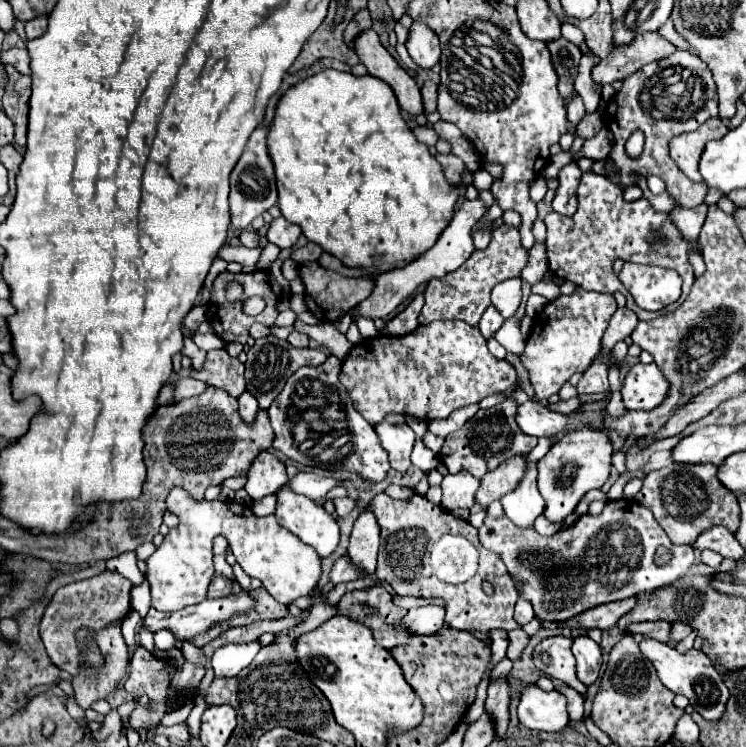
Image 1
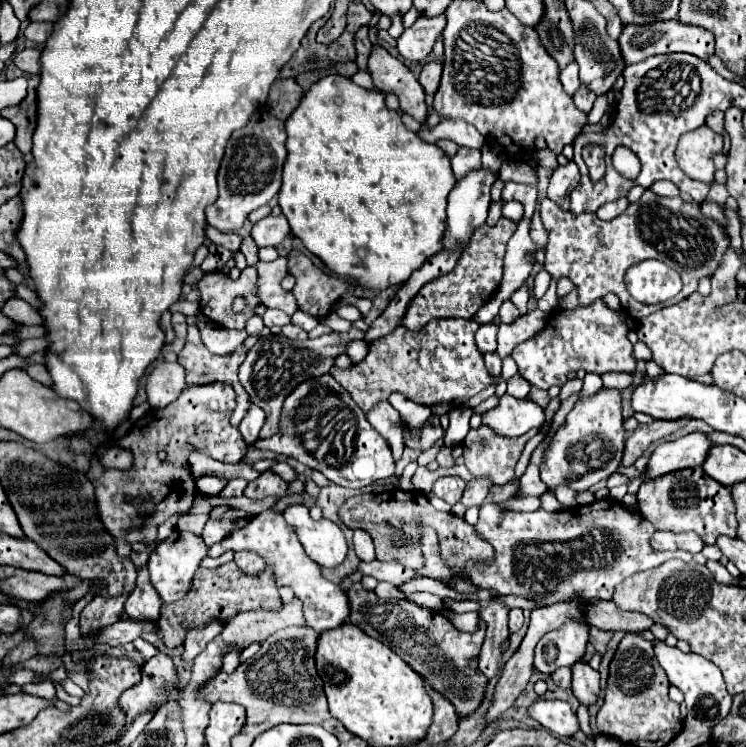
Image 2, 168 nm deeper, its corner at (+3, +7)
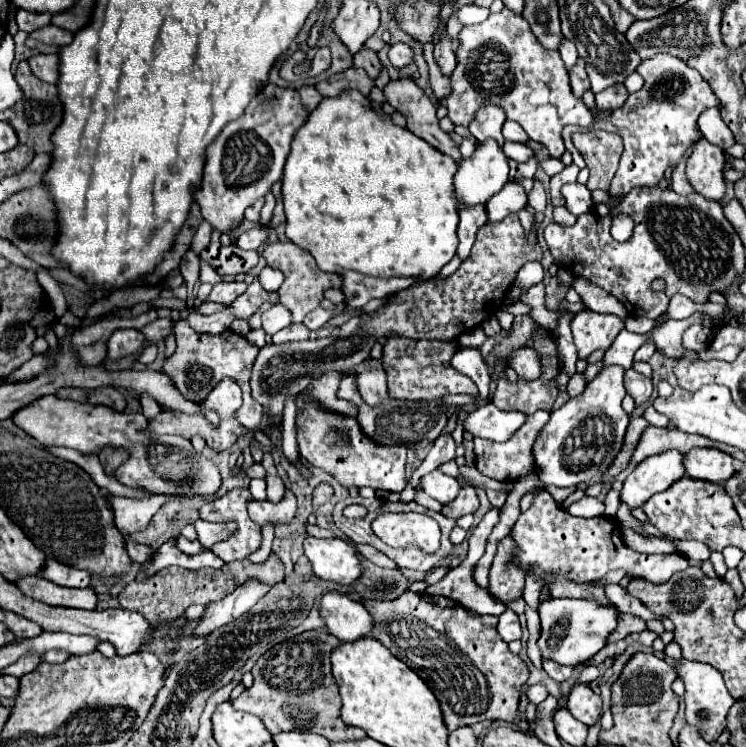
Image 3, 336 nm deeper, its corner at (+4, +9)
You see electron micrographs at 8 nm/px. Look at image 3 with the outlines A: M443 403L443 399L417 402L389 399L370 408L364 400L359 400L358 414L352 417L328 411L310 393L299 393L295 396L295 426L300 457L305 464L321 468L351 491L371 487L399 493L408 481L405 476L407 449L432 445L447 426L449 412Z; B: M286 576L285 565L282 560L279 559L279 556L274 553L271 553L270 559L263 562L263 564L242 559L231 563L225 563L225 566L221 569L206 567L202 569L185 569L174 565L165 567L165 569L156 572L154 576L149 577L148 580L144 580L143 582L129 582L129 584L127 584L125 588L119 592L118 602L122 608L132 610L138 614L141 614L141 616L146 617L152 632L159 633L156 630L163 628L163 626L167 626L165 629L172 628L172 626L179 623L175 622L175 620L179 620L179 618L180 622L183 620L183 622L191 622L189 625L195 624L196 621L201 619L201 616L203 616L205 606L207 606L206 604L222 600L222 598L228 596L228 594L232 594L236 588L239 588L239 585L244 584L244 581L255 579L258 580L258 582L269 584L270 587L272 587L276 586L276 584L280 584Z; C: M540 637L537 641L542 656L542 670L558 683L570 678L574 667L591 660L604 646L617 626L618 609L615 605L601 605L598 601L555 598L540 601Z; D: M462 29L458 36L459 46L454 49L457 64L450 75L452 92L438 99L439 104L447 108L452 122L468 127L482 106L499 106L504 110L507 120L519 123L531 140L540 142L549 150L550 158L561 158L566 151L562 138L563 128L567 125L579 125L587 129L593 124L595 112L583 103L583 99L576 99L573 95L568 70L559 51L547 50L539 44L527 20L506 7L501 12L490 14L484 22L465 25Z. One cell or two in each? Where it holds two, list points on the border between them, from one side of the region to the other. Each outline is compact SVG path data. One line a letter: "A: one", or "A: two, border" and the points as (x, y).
A: two, border (356, 417), (362, 431), (369, 438), (383, 444), (402, 443), (407, 448)
B: two, border (205, 605), (203, 603), (194, 603), (182, 614), (183, 619)
C: two, border (542, 659), (550, 659), (563, 665), (570, 665), (573, 668)
D: one

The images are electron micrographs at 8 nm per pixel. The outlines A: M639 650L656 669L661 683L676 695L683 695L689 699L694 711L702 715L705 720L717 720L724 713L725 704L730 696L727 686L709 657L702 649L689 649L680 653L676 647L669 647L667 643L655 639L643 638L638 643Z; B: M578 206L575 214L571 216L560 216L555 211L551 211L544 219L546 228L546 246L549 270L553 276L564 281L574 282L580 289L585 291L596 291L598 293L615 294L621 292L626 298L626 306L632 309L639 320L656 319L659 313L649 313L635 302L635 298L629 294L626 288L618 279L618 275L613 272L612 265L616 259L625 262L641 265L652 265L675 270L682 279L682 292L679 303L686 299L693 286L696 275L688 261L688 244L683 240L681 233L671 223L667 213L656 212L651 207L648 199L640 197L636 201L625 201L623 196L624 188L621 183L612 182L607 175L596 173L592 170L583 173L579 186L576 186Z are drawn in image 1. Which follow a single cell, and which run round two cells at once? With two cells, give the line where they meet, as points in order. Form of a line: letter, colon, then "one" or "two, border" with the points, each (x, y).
A: one
B: one

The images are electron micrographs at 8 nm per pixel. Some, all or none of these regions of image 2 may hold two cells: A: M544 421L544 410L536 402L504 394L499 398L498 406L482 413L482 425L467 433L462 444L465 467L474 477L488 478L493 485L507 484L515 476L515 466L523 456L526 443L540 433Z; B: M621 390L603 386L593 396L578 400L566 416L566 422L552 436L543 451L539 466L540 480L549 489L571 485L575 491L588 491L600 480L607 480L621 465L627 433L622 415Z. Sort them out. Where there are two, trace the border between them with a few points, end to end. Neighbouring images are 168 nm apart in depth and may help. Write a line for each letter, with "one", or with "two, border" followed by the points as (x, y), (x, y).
A: two, border (482, 425), (485, 425), (493, 433), (504, 437), (521, 435), (534, 427), (539, 429)
B: one

